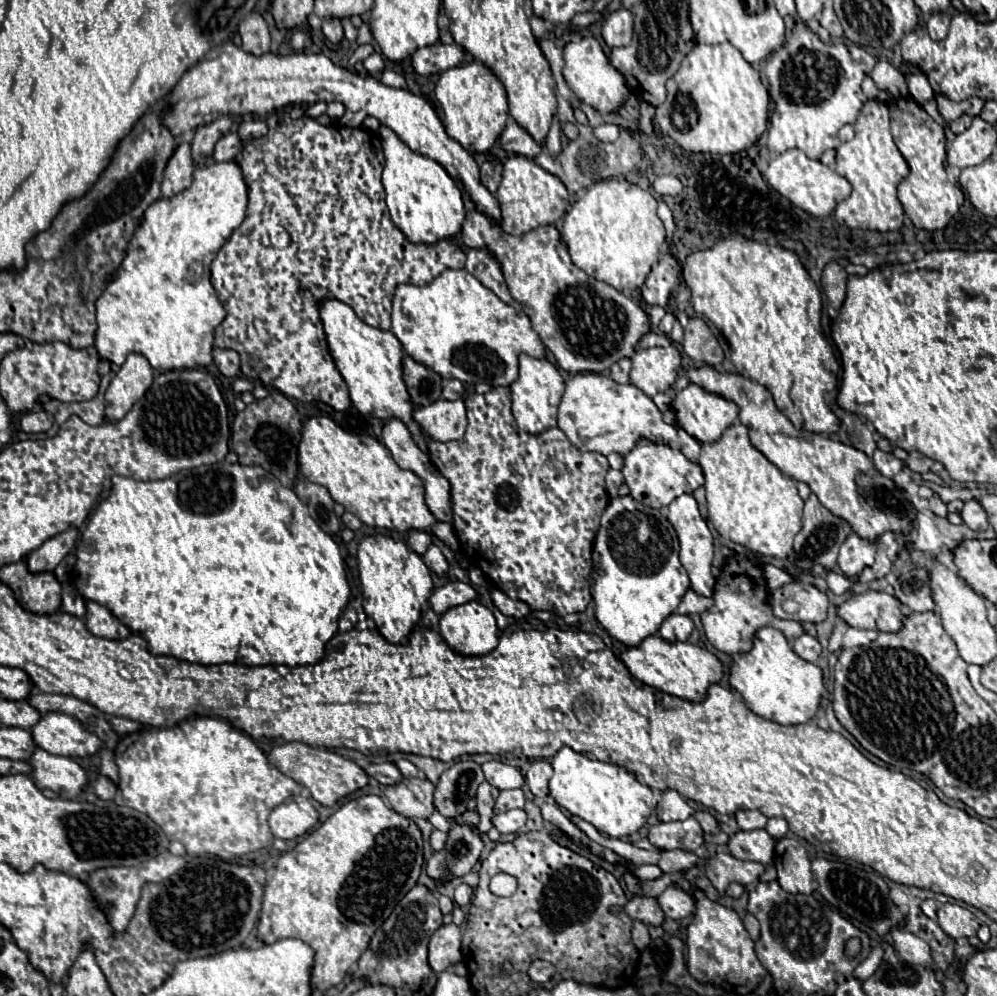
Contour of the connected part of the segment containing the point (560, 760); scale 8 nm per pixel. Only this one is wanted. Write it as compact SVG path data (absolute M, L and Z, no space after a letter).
M563 746L553 756L551 766L555 774L549 782L549 790L555 802L569 814L577 814L591 822L599 832L605 832L611 838L621 838L637 832L641 826L645 826L649 814L657 806L651 788L637 782L631 772L609 762L589 760L569 746Z

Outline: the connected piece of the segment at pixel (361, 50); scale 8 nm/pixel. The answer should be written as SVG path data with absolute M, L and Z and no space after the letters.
M371 44L359 46L348 60L347 68L353 69L354 65L359 61L364 61L369 55L374 52Z

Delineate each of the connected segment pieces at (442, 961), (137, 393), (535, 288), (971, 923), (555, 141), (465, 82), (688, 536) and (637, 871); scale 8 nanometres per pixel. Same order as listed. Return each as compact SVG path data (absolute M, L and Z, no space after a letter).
M455 924L441 926L429 940L429 964L441 974L461 962L461 930Z
M129 354L105 392L105 416L111 422L123 420L131 406L143 398L153 382L153 368L143 354Z
M471 210L467 212L467 220L461 230L461 240L469 248L489 248L497 256L497 260L503 266L503 276L511 296L521 304L523 312L533 324L533 330L541 336L543 344L553 352L557 364L565 372L605 372L621 358L631 358L637 352L637 342L649 332L649 316L631 298L627 298L613 286L597 280L591 282L589 290L589 276L571 262L561 234L551 224L539 226L521 236L511 236L505 234L497 224L493 224L485 214Z
M943 904L937 910L937 922L947 936L953 940L975 936L979 930L979 920L959 904Z
M559 116L553 118L553 124L551 124L551 130L549 130L549 136L547 136L547 142L545 142L545 148L547 152L555 158L559 152L561 152L561 142L559 142Z
M467 62L445 70L439 76L435 96L445 112L443 124L451 138L455 138L467 152L485 152L501 136L507 122L507 94L495 74L479 64Z
M683 494L669 504L669 522L673 524L677 538L679 538L679 546L681 546L679 558L681 558L683 568L689 574L691 590L701 596L713 596L713 588L715 588L715 578L711 574L711 562L714 557L713 536L711 536L705 520L701 518L697 502L691 494Z
M623 860L627 866L629 866L629 870L635 874L635 876L639 876L641 880L655 880L655 878L659 878L659 876L663 876L663 872L661 872L661 868L659 866L653 866L653 864L641 864L641 866L635 866L633 862L629 862L629 860Z

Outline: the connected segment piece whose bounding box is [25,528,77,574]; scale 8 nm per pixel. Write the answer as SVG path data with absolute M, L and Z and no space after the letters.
M69 528L69 530L65 530L53 538L49 538L47 542L43 542L43 546L33 550L25 558L29 572L33 572L33 574L53 572L55 566L75 548L75 542L77 542L77 530L75 528Z

